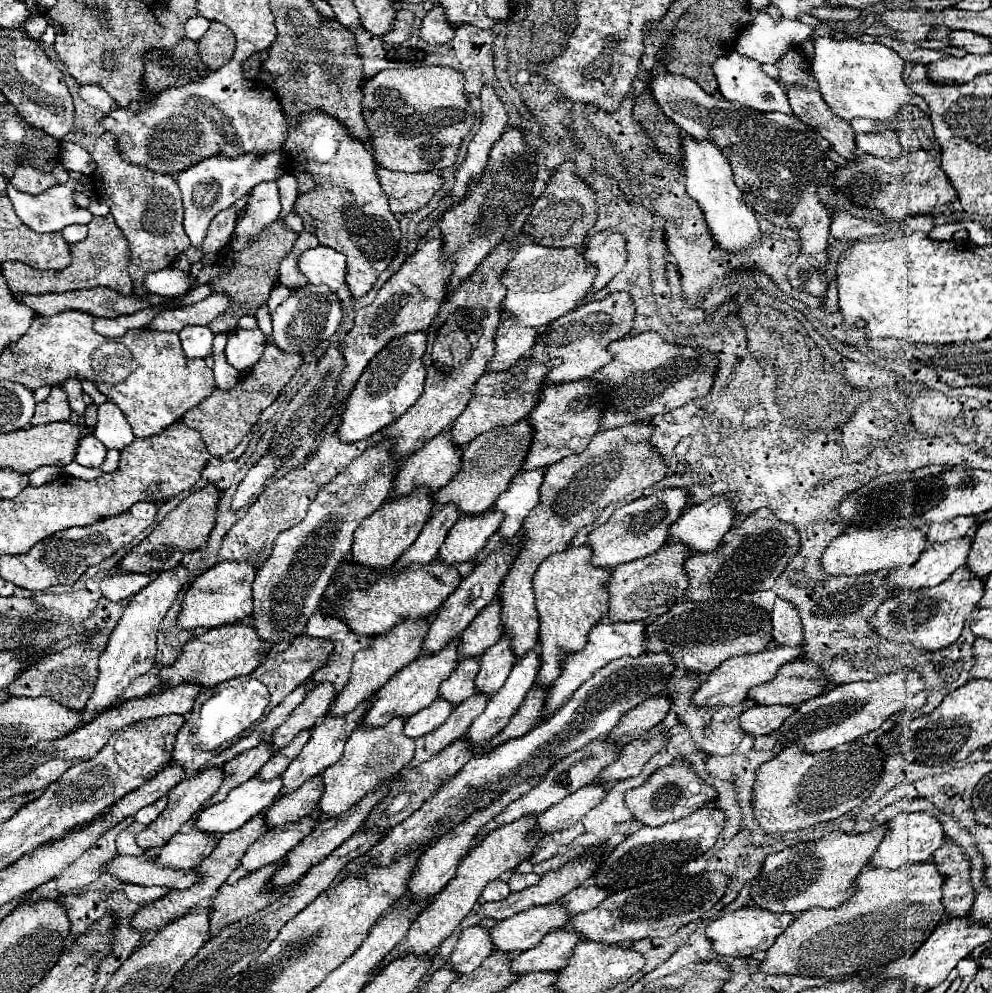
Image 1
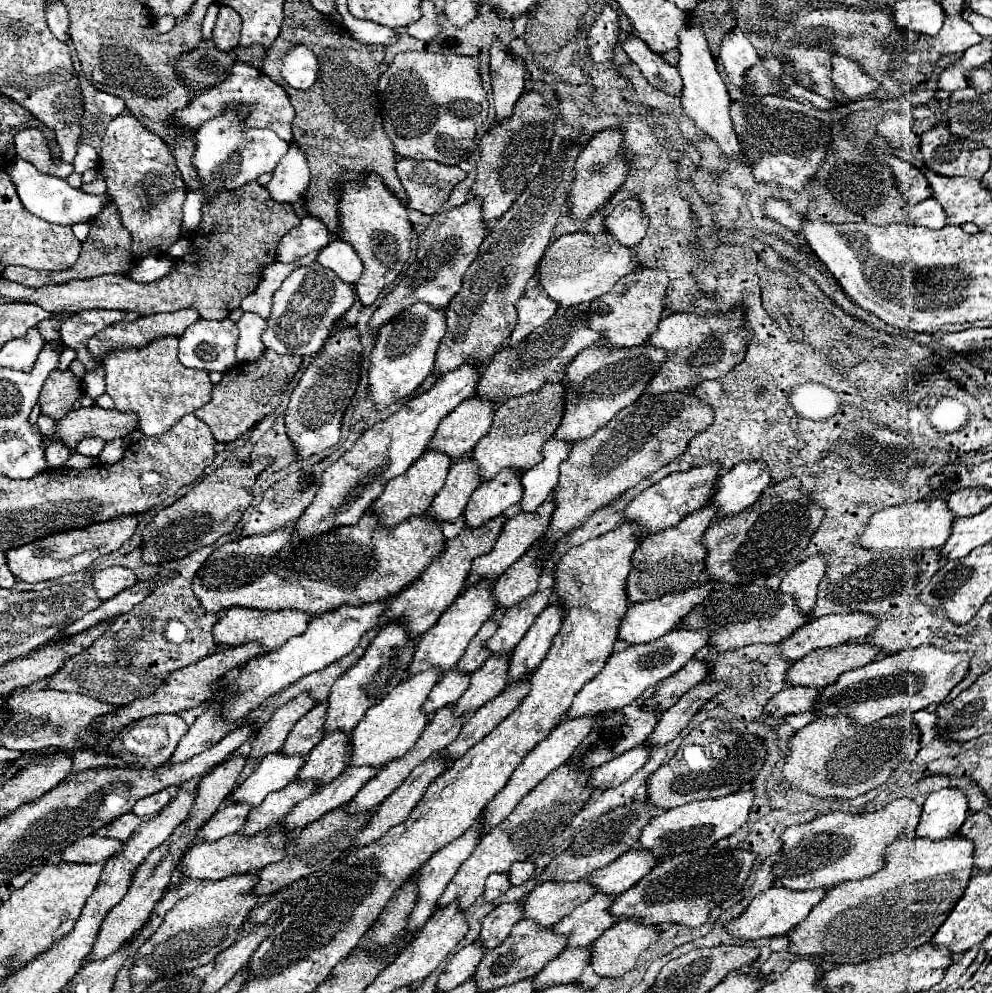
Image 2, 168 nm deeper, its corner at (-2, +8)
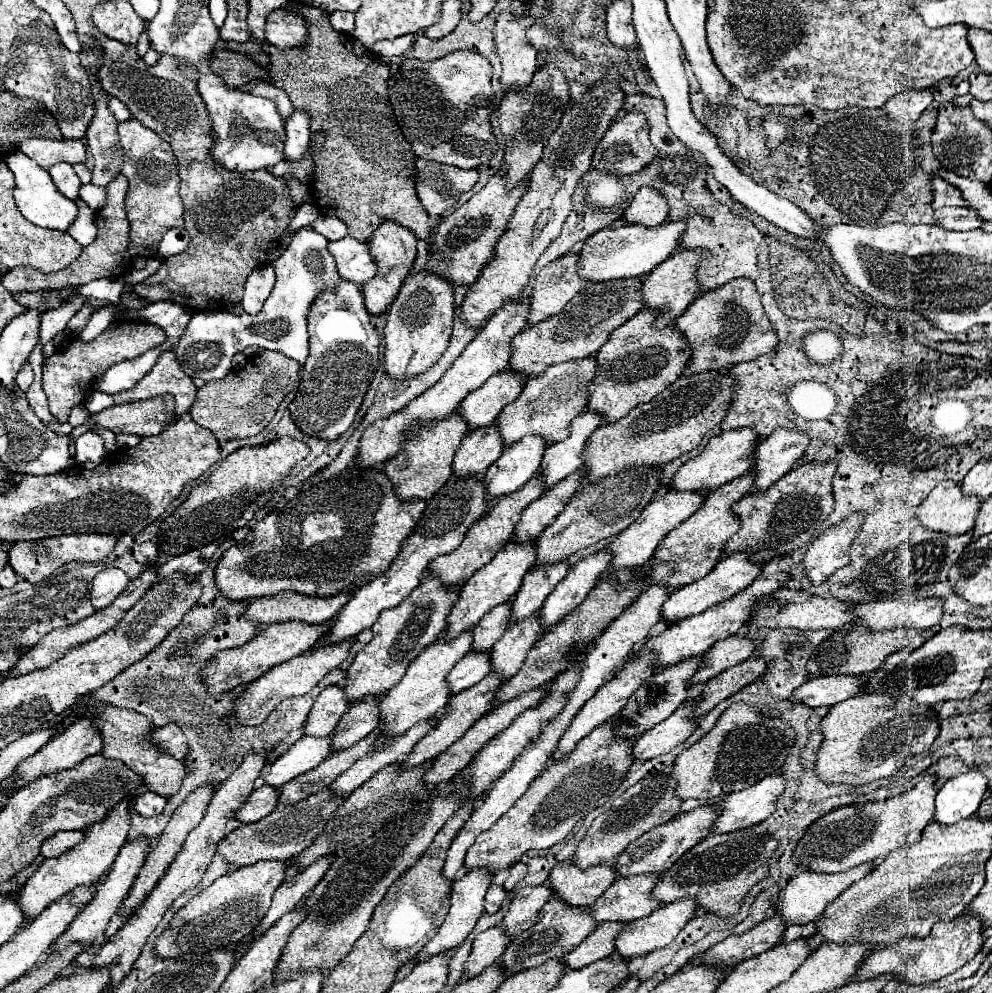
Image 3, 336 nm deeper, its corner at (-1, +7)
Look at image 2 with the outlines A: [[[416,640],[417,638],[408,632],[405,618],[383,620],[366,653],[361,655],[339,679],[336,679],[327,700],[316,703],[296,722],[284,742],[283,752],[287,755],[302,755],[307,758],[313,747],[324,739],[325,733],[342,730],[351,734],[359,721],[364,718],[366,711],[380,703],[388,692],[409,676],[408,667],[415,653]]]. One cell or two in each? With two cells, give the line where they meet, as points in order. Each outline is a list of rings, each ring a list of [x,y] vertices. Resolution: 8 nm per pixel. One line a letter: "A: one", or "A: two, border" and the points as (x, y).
A: two, border (327, 700), (327, 708), (324, 715), (324, 730), (326, 732)

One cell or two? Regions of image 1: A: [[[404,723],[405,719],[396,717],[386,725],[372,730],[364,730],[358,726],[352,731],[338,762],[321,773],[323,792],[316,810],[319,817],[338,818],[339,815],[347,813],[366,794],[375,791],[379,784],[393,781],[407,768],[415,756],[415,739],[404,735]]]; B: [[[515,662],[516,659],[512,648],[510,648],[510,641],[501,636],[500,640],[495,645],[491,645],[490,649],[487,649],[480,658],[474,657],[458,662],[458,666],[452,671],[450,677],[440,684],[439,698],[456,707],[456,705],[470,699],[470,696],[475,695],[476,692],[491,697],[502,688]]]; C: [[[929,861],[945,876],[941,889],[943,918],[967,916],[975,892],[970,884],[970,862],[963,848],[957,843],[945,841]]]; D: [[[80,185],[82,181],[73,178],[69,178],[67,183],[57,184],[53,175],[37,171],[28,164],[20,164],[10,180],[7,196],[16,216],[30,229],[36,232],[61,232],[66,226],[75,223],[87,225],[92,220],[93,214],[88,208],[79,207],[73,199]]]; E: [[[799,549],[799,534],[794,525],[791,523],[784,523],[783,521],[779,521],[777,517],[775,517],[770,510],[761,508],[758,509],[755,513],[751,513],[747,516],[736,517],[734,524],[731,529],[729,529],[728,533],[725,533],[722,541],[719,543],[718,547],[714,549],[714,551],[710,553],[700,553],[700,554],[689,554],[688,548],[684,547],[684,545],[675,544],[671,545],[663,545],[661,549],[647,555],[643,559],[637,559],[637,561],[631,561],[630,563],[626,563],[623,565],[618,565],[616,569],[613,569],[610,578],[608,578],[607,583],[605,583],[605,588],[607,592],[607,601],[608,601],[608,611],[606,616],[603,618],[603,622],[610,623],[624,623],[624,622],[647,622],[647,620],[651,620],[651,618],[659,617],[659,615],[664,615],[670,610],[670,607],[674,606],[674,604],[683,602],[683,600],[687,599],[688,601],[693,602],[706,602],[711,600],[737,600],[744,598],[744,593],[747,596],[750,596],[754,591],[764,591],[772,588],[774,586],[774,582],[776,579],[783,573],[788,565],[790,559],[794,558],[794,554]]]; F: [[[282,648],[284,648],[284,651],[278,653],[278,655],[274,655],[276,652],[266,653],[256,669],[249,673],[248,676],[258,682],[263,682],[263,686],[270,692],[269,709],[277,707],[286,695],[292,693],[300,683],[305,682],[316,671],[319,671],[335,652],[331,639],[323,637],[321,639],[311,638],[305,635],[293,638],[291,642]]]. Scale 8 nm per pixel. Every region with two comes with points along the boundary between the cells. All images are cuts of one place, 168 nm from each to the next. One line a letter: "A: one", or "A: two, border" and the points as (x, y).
A: one
B: two, border (479, 658), (479, 668), (473, 681), (476, 691)
C: one
D: two, border (56, 184), (38, 194), (23, 192), (17, 190), (11, 184), (9, 185)
E: two, border (689, 554), (683, 562), (683, 570), (687, 578), (687, 584), (683, 590), (686, 598)
F: one

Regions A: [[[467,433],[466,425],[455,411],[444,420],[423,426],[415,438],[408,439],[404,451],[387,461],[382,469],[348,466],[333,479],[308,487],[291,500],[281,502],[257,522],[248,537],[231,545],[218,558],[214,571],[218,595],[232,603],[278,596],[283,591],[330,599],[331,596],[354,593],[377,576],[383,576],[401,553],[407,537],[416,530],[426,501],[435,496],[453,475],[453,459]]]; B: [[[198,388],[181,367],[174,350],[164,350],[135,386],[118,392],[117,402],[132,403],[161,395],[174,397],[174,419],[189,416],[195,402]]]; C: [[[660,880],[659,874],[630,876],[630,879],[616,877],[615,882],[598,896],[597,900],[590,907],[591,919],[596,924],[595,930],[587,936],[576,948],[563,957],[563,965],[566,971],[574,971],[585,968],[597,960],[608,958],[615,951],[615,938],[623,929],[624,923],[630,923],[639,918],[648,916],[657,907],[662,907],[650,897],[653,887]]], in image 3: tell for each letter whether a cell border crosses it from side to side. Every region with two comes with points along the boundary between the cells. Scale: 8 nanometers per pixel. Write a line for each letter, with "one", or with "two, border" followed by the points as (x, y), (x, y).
A: two, border (382, 468), (382, 472), (391, 484), (394, 495), (399, 500), (422, 499), (425, 501)
B: one
C: two, border (623, 923), (604, 922), (596, 925)

